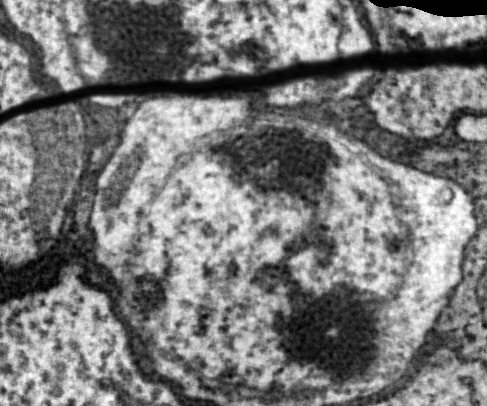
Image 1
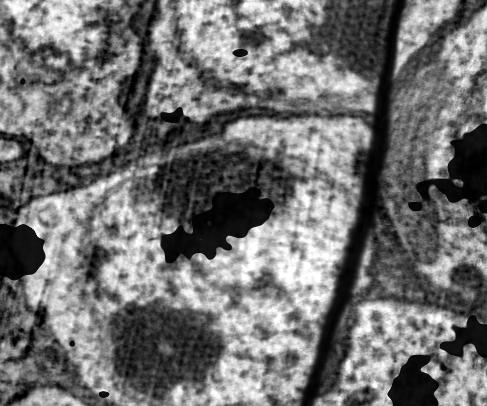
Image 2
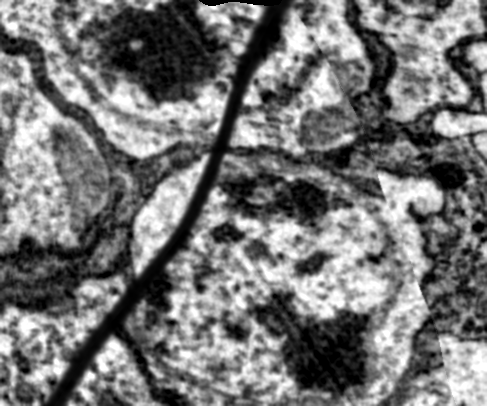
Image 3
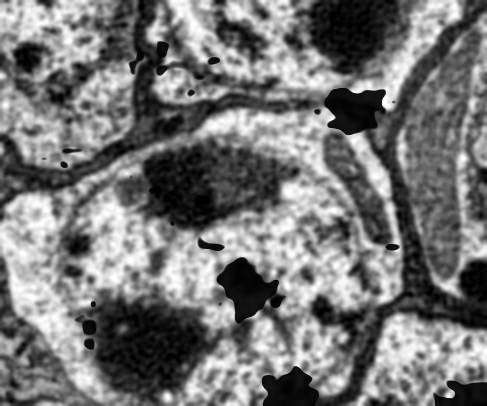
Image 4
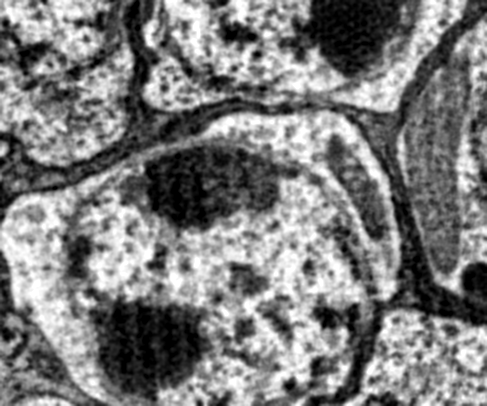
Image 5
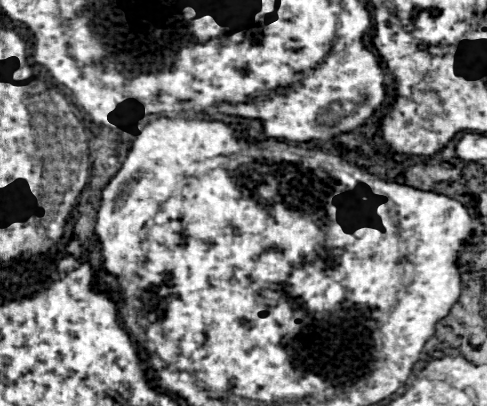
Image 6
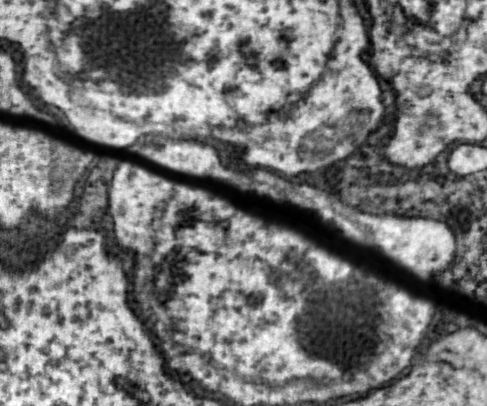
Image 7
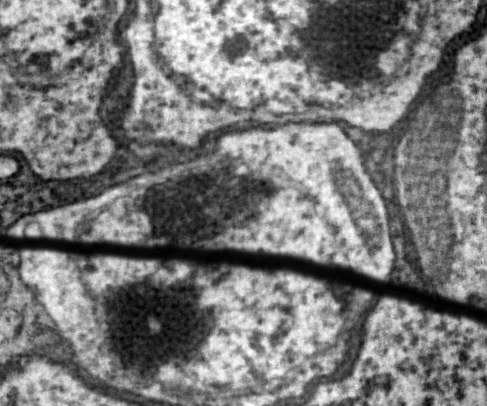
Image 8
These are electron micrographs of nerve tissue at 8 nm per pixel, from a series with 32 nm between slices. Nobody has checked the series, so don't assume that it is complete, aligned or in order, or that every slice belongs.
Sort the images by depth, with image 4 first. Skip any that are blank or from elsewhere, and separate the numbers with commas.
4, 5, 2, 8, 1, 6, 7, 3

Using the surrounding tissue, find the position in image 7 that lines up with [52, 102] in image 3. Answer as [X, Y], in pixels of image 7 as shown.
[28, 102]

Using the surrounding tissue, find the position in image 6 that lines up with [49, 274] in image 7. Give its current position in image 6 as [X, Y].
[41, 295]

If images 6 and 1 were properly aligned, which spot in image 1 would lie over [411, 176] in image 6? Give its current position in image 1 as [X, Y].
[406, 156]

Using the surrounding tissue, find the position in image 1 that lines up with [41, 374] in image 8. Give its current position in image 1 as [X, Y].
[446, 385]

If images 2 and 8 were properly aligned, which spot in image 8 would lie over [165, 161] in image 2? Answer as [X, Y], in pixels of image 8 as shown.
[154, 180]

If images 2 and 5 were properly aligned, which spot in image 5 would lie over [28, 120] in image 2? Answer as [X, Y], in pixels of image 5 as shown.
[21, 119]

